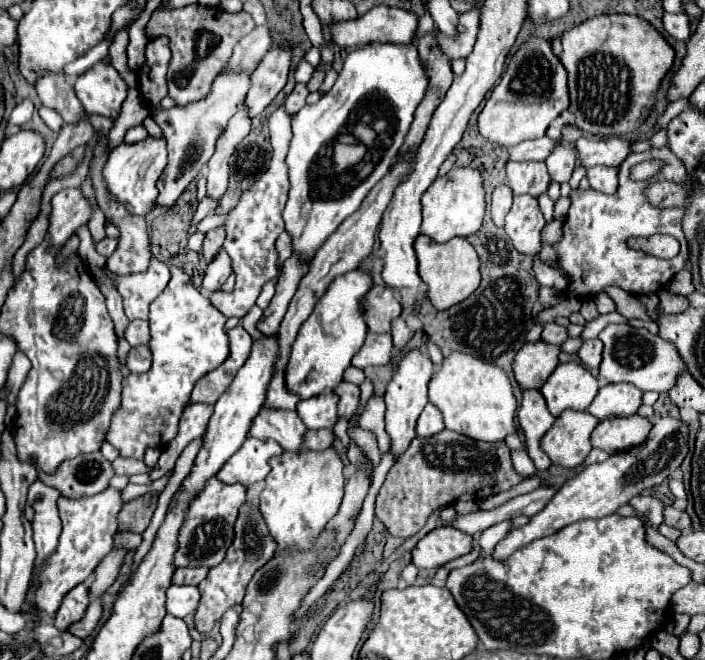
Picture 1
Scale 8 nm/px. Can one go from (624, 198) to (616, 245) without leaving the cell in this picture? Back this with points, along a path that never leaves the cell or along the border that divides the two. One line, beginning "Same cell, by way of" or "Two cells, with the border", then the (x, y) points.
Same cell, by way of (620, 221)

